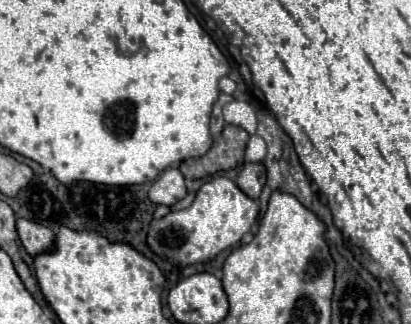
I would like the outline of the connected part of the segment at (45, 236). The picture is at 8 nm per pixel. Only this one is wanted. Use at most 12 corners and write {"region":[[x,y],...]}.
{"region":[[16,218],[16,230],[30,256],[54,246],[54,232],[26,218]]}

